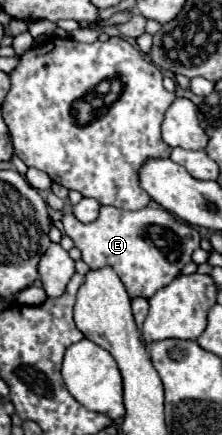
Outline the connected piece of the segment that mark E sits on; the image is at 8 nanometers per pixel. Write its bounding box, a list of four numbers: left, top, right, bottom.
[63,206,201,300]

